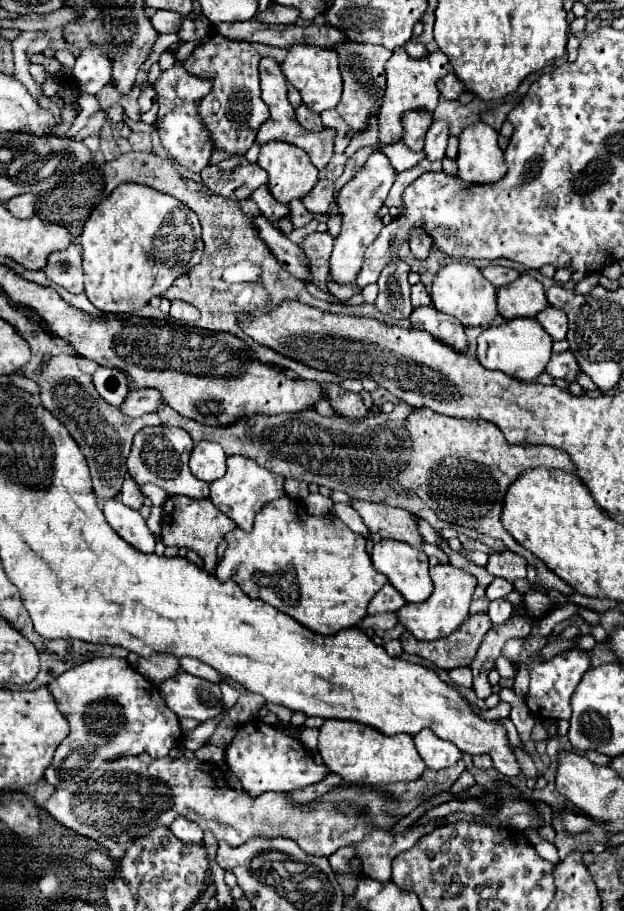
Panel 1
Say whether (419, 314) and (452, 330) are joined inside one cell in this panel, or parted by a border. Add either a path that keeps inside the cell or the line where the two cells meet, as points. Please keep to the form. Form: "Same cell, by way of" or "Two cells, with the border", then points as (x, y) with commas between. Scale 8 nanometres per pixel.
Same cell, by way of (433, 324), (437, 333)

